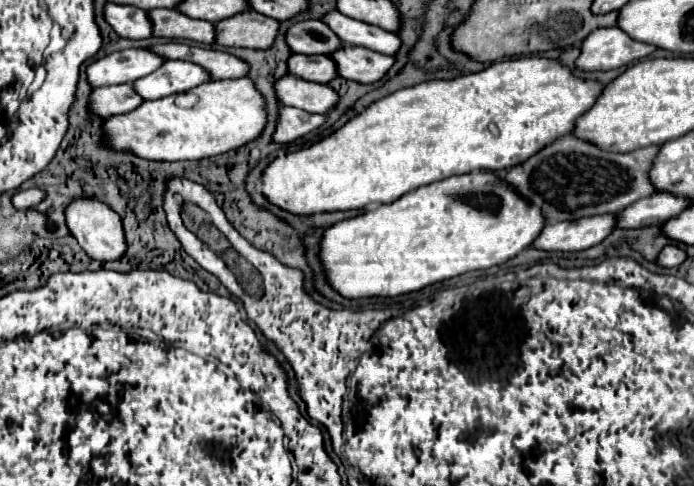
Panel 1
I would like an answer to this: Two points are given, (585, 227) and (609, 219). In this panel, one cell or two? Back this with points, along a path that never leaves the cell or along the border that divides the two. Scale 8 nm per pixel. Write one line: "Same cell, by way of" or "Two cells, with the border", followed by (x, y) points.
Same cell, by way of (597, 224)

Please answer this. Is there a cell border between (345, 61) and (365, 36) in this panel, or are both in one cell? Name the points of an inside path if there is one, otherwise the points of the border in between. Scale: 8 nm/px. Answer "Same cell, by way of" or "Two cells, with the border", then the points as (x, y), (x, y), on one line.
Two cells, with the border (343, 44), (369, 48), (374, 52), (380, 52), (380, 54), (387, 54), (388, 56), (394, 57)

